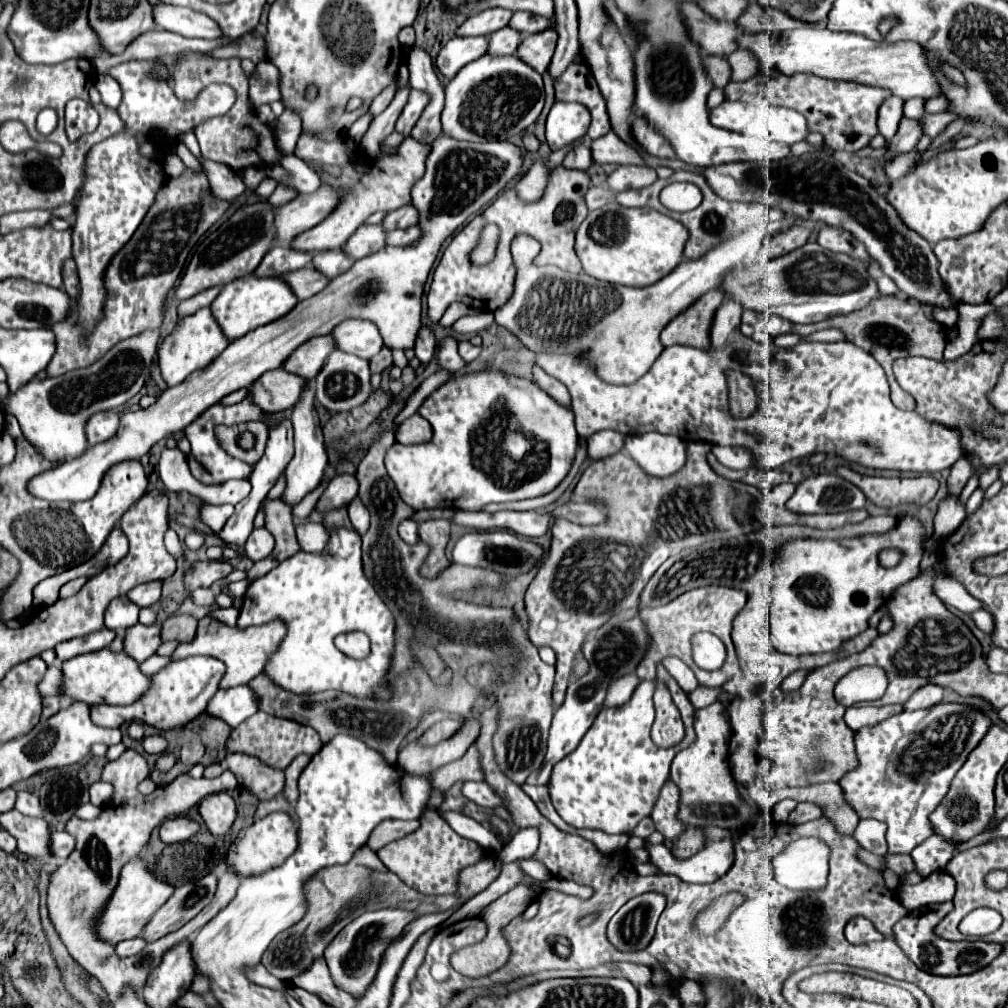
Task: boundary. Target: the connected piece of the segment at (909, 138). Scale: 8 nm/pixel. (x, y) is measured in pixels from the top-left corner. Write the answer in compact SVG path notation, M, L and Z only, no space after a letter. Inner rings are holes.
M902 119L900 121L900 127L898 127L898 133L894 135L894 139L886 145L886 151L888 151L888 159L896 157L896 155L902 155L902 153L908 153L916 147L918 139L922 137L922 127L920 127L920 121L918 119Z

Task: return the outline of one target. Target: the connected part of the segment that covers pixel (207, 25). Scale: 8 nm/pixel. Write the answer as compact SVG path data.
M158 1L156 5L152 5L152 13L154 13L156 27L180 33L184 37L216 39L222 35L220 27L216 27L216 23L212 23L208 15L188 7L178 7L178 5Z

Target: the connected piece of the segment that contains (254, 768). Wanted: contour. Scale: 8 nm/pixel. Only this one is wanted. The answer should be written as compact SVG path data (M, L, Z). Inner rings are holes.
M228 753L222 765L232 771L238 783L260 801L272 799L284 789L284 771L272 769L252 755Z

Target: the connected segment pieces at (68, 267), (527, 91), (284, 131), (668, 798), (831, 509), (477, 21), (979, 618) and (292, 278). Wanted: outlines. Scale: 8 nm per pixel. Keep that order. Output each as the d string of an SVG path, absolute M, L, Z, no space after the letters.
M66 259L62 267L62 279L64 279L64 289L70 297L78 295L78 275L76 275L76 263L74 259Z
M482 55L480 59L462 67L456 77L446 85L446 105L442 111L442 131L454 139L466 141L510 141L516 135L522 135L542 113L544 107L544 85L542 77L516 59L514 55L508 57L488 57Z
M284 111L274 123L272 123L272 129L274 129L274 137L276 137L276 143L280 143L282 149L286 149L286 153L294 153L294 147L296 147L296 141L302 133L302 125L300 125L300 119L292 113L292 111Z
M668 779L660 791L660 797L658 801L654 803L654 809L652 809L652 819L656 823L656 829L660 833L664 833L666 841L672 841L676 839L684 829L686 825L682 825L676 817L676 811L678 811L678 787Z
M822 473L802 481L786 507L794 513L842 513L864 509L866 497L840 475Z
M490 7L488 11L480 11L478 15L470 15L458 29L458 37L474 37L474 35L490 35L492 31L498 31L500 27L508 25L508 19L512 17L512 11L502 7Z
M978 609L972 613L972 619L976 623L976 627L984 633L992 633L992 615L988 615L988 611L984 609Z
M304 267L304 269L296 269L290 271L286 275L282 275L284 281L288 283L288 287L292 289L292 293L296 295L298 301L304 301L312 295L316 295L318 291L322 291L328 285L328 277L320 275L318 271L312 271L312 267Z

